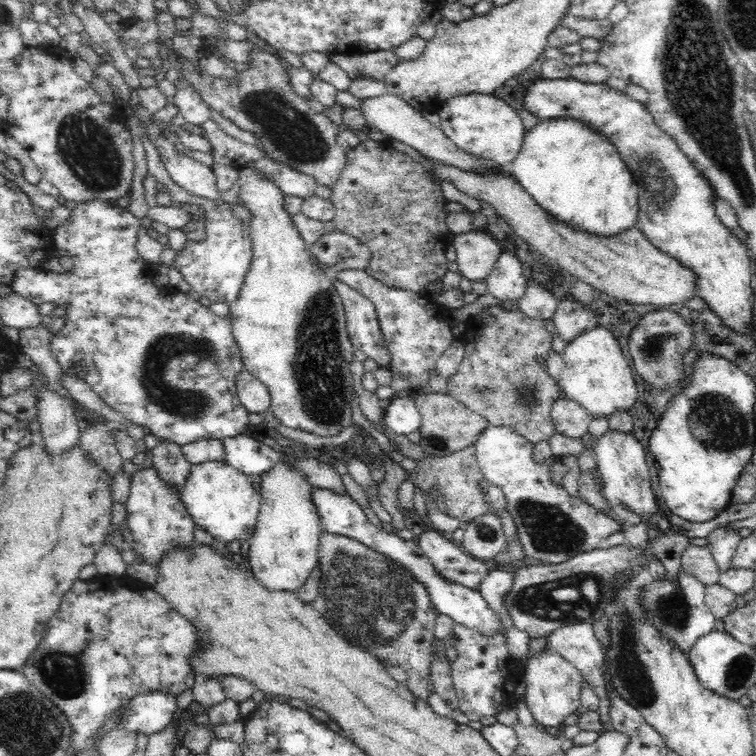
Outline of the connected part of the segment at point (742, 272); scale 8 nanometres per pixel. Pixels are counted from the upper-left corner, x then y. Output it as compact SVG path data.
M540 77L532 86L526 88L523 101L525 108L539 120L581 120L588 128L601 132L601 135L616 147L639 186L639 210L635 227L641 230L658 250L678 259L682 265L696 273L696 296L703 298L708 308L718 313L726 326L755 338L752 314L754 299L751 287L753 264L747 247L721 223L715 213L714 189L680 150L678 143L659 129L646 105L632 100L624 91L614 89L606 83L580 82L574 78L552 80Z

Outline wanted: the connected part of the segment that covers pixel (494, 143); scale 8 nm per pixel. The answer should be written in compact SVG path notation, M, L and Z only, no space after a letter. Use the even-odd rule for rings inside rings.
M462 94L444 100L436 110L442 132L460 149L505 168L518 156L527 132L521 116L492 94Z

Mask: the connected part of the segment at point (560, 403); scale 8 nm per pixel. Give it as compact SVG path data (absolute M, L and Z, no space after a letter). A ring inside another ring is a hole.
M560 398L553 404L551 418L555 432L570 439L582 439L593 420L580 404L568 398Z

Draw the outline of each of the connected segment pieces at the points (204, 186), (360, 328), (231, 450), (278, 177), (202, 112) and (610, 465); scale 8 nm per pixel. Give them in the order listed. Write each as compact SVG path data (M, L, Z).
M161 129L158 138L154 140L154 146L172 181L176 181L178 186L193 196L201 197L208 202L221 200L223 192L218 190L213 168L179 153L174 148L175 144L176 142L172 143L163 135Z
M330 275L330 279L344 303L347 331L353 346L377 362L380 369L385 369L392 362L392 355L386 349L386 339L382 337L374 303L333 275Z
M246 434L224 438L222 442L226 452L225 462L250 478L269 472L283 460L284 454Z
M264 151L255 162L255 168L265 174L284 194L306 199L315 196L319 185L314 178L290 168L287 164L268 158Z
M178 82L176 89L174 104L184 122L200 126L211 118L211 108L193 88L189 87L189 84Z
M609 430L595 443L594 457L597 468L602 473L603 495L612 505L625 507L630 512L638 514L644 522L648 522L654 514L658 514L656 494L652 490L650 468L646 464L646 450L634 434Z

